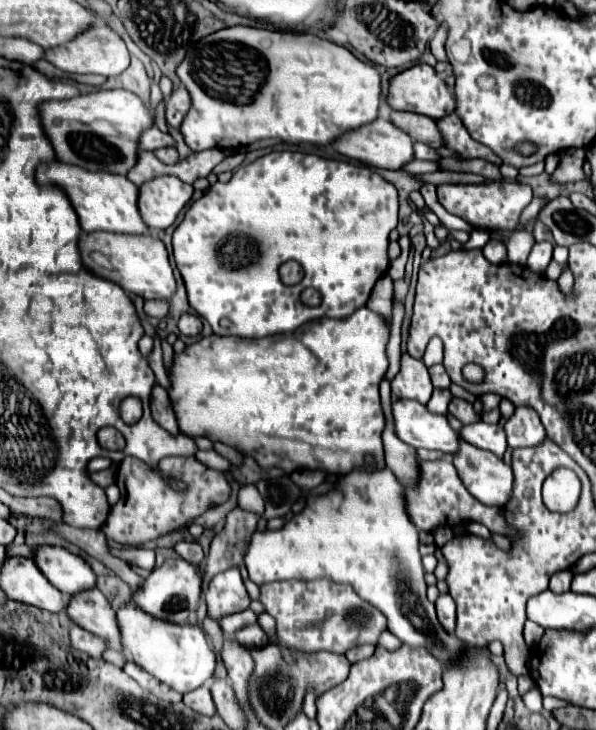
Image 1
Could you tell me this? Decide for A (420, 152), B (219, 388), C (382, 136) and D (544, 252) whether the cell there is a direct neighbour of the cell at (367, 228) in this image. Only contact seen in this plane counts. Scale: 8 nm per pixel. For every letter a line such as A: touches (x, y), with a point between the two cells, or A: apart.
A: apart
B: touches (337, 318)
C: touches (361, 163)
D: apart

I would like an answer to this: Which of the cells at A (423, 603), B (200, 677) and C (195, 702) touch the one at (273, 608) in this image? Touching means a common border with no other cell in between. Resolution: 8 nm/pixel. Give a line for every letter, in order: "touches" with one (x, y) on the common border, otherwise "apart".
A: touches (336, 582)
B: apart
C: apart

